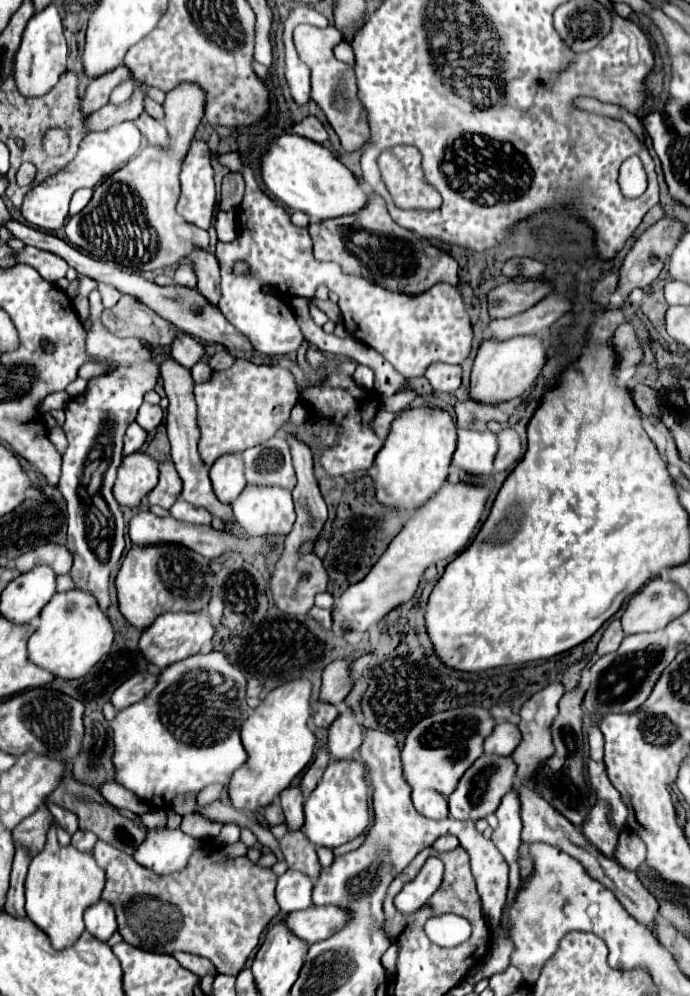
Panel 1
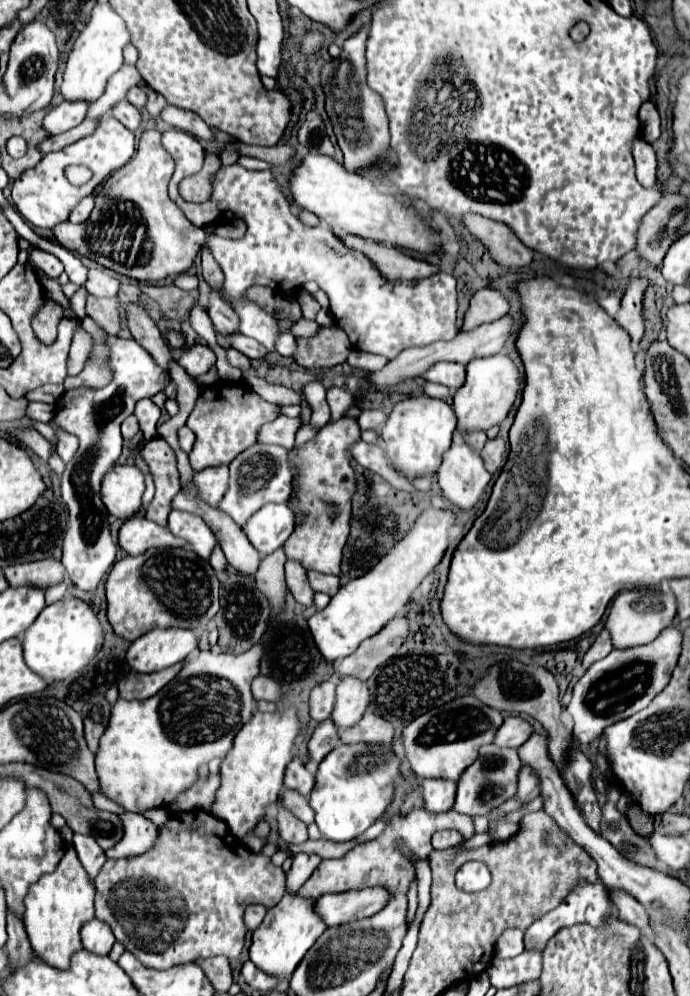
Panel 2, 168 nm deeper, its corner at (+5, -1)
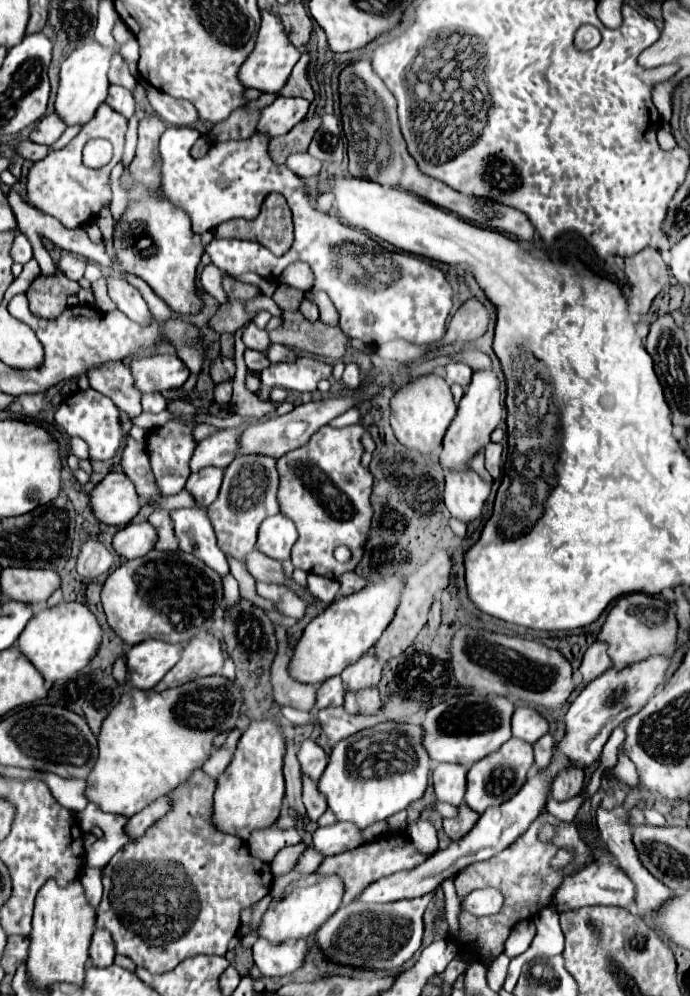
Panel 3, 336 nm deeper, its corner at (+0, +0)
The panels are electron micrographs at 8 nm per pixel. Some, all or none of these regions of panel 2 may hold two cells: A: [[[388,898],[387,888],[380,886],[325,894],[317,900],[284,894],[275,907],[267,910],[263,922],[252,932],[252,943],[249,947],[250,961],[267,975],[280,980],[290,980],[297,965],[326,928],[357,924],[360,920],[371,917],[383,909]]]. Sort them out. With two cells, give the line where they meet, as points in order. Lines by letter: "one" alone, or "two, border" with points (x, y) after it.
A: two, border (314, 900), (312, 908), (326, 927)

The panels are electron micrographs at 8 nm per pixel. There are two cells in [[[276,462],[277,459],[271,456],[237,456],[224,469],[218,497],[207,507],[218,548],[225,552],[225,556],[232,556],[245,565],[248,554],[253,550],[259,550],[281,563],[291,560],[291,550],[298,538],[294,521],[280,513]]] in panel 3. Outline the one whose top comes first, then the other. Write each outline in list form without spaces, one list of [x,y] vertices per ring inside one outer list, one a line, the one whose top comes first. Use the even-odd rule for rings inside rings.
[[[237,456],[224,469],[218,497],[207,507],[207,516],[217,539],[218,548],[225,556],[232,556],[247,565],[247,556],[255,550],[258,529],[264,519],[280,513],[277,502],[279,474],[277,459],[271,456]]]
[[[275,514],[264,519],[259,526],[255,550],[283,563],[291,560],[291,550],[297,538],[294,521],[284,514]]]

